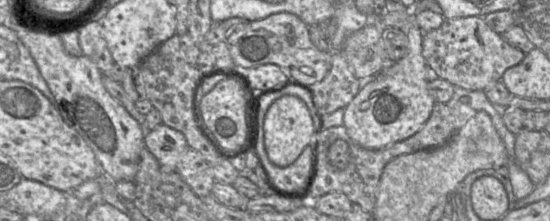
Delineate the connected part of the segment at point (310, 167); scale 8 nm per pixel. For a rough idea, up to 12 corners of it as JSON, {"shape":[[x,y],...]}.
{"shape":[[258,126],[255,152],[279,189],[305,195],[316,174],[313,146],[287,167],[274,165]]}

